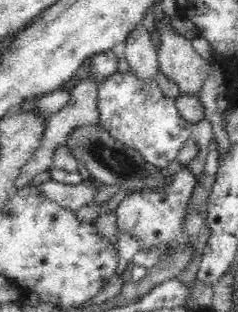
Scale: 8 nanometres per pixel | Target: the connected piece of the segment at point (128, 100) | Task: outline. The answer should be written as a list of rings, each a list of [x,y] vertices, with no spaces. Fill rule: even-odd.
[[[130,71],[112,73],[99,83],[97,101],[98,124],[122,146],[140,152],[157,168],[167,168],[177,160],[185,142],[192,138],[192,123],[179,115],[175,98],[164,95],[154,78],[142,80]]]

